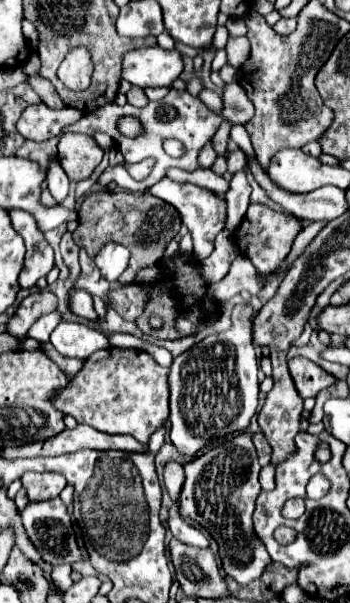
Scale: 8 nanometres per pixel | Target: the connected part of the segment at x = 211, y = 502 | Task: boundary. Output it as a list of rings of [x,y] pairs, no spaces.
[[[242,433],[206,451],[202,457],[184,465],[184,471],[186,481],[180,493],[180,515],[202,525],[216,539],[226,575],[234,577],[242,585],[260,577],[272,559],[252,527],[254,501],[260,493],[260,463],[250,433]]]

